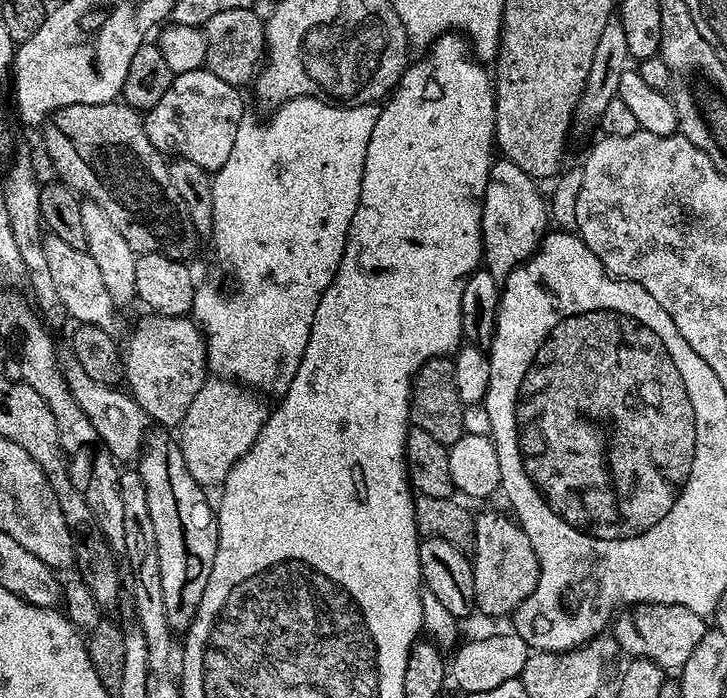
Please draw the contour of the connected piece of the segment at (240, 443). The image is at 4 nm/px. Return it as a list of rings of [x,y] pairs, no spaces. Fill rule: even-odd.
[[[208,378],[198,390],[198,394],[194,395],[186,416],[179,424],[178,443],[182,450],[182,458],[186,462],[186,470],[190,470],[190,474],[201,486],[223,485],[232,467],[246,455],[250,446],[254,446],[266,419],[266,408],[260,405],[259,398],[261,399],[251,387],[227,378]]]

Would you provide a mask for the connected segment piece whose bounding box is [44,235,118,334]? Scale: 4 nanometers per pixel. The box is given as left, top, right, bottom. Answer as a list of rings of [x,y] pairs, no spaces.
[[[53,235],[45,239],[44,253],[46,263],[50,265],[50,275],[54,277],[54,286],[58,289],[58,298],[62,298],[62,306],[66,306],[69,317],[81,324],[93,324],[108,333],[115,333],[118,306],[102,282],[102,270],[98,270],[98,262],[90,258],[87,250],[68,246]]]

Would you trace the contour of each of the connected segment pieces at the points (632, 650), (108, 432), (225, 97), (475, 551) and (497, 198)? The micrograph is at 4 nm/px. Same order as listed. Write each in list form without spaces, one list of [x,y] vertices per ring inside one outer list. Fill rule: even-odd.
[[[637,604],[631,609],[632,616],[620,614],[611,621],[610,633],[621,653],[632,658],[643,658],[654,662],[665,670],[683,668],[686,658],[694,654],[694,646],[702,642],[706,631],[705,617],[686,610],[677,604]]]
[[[73,355],[65,356],[65,360],[64,357],[62,360],[64,380],[68,384],[68,389],[72,391],[72,397],[78,402],[78,406],[82,406],[88,421],[95,426],[100,443],[112,453],[113,460],[123,462],[123,460],[133,459],[132,461],[135,461],[146,444],[146,433],[149,431],[147,428],[150,426],[147,413],[127,391],[120,392],[119,387],[104,387],[82,370],[82,366]]]
[[[206,66],[173,75],[169,90],[145,113],[147,137],[162,154],[195,162],[208,173],[215,174],[225,165],[234,147],[238,126],[246,115],[240,92],[237,85],[222,82],[222,78]]]
[[[484,512],[475,517],[476,544],[471,550],[472,573],[474,574],[474,608],[484,616],[504,616],[516,611],[516,607],[538,586],[540,577],[540,558],[537,549],[532,549],[533,537],[520,527],[511,515],[503,516],[500,512]]]
[[[500,158],[493,161],[488,172],[486,190],[483,192],[482,222],[482,267],[490,270],[494,278],[504,281],[513,269],[535,255],[541,240],[550,226],[550,210],[538,190],[537,181],[521,167]]]

